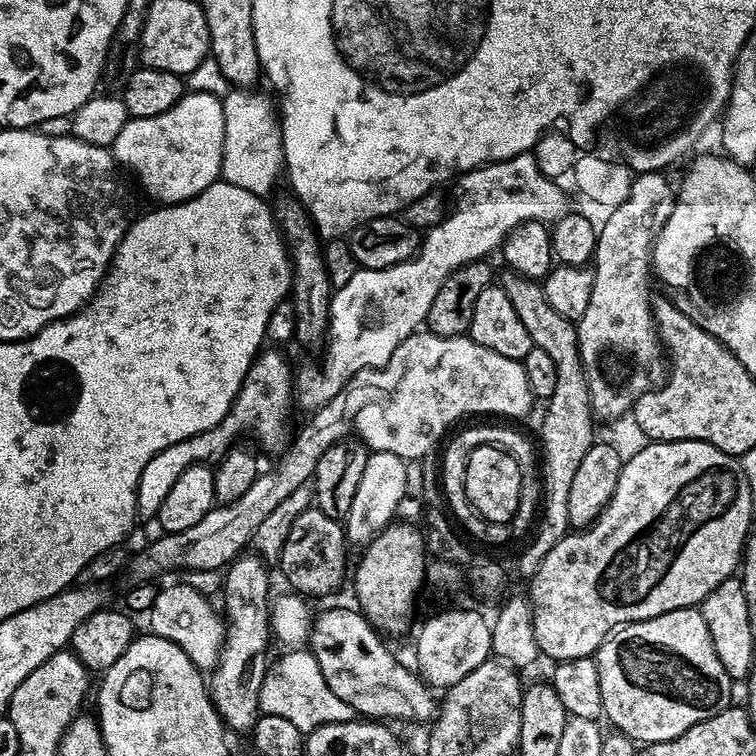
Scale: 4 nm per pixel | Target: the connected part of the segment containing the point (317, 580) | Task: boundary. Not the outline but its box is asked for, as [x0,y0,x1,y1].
[278,506,350,598]

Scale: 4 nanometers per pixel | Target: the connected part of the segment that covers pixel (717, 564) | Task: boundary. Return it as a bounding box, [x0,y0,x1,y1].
[530,440,754,662]

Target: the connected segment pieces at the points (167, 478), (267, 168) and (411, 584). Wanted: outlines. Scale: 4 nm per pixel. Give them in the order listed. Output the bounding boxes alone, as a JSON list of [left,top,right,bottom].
[[136,351,294,521],[221,89,284,198],[355,522,426,637]]

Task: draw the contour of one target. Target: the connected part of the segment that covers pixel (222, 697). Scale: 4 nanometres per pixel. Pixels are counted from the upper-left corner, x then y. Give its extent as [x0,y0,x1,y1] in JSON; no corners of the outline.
[210,550,272,733]

